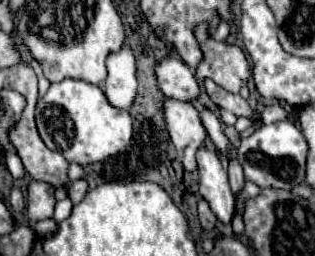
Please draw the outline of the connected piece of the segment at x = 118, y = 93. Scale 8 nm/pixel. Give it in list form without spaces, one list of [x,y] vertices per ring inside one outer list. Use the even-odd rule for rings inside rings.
[[[123,45],[119,53],[109,55],[107,73],[109,75],[103,81],[103,93],[107,101],[117,109],[129,111],[137,95],[137,79],[135,79],[135,59],[127,45]]]

